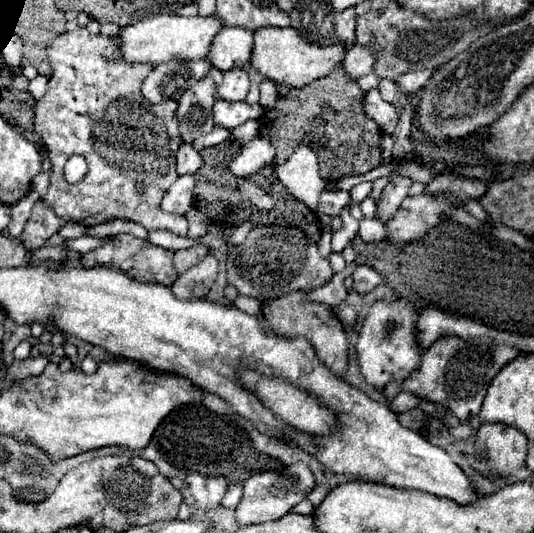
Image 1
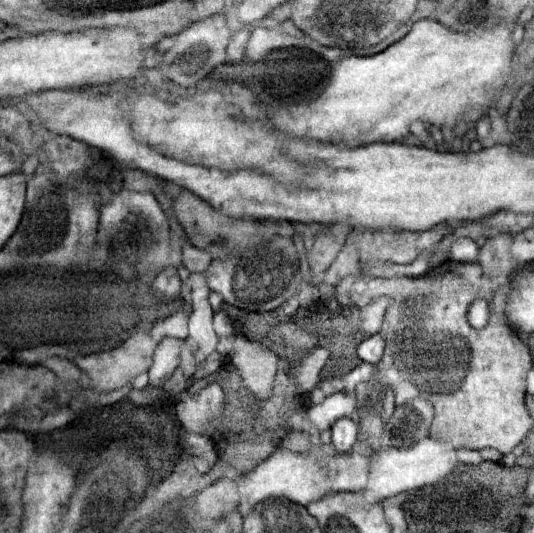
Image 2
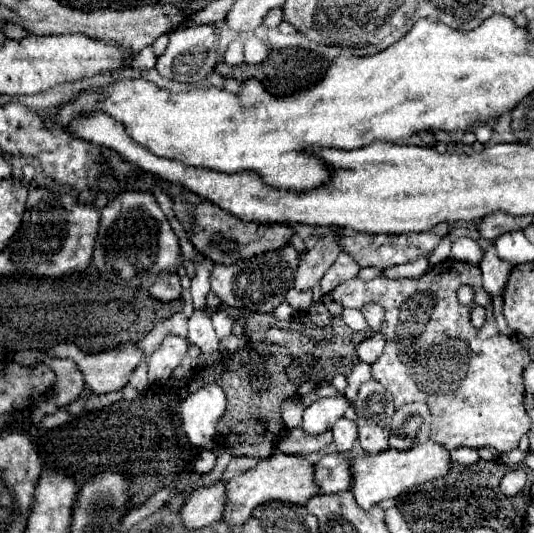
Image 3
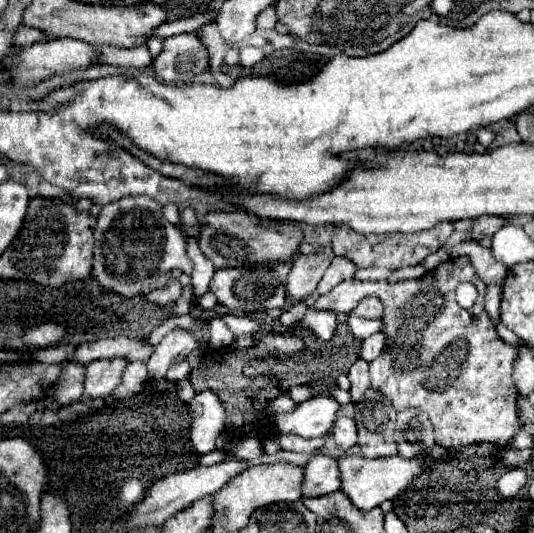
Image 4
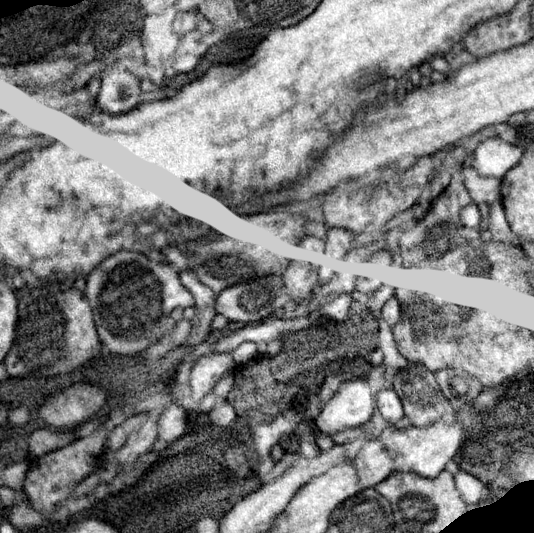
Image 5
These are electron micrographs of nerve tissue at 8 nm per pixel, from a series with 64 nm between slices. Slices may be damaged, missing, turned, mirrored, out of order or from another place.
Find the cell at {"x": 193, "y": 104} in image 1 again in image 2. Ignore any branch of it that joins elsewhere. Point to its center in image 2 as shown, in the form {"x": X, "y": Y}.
{"x": 375, "y": 401}

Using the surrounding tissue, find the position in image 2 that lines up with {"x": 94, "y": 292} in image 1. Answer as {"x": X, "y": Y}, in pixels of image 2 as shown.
{"x": 428, "y": 198}

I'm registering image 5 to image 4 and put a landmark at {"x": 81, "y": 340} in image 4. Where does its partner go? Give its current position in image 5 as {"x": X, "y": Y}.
{"x": 111, "y": 405}

